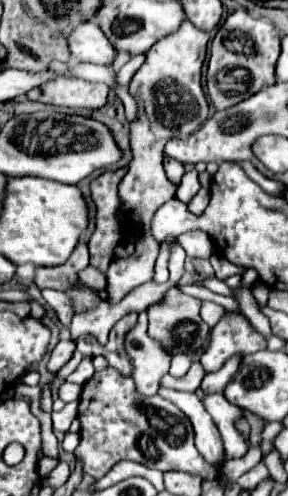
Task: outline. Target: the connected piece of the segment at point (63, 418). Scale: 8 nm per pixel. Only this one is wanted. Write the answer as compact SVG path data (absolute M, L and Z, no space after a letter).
M72 401L72 403L66 403L66 407L62 411L52 413L52 423L54 423L56 431L66 433L70 429L70 423L76 417L76 407L78 407L78 401Z

